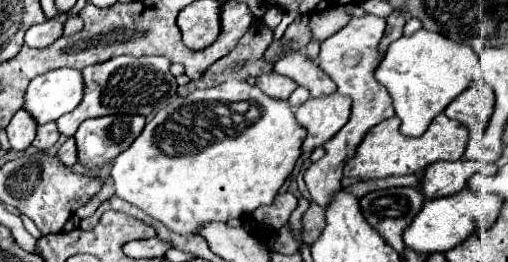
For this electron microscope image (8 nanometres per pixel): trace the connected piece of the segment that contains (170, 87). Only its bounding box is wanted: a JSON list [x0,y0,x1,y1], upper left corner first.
[57,56,177,136]

